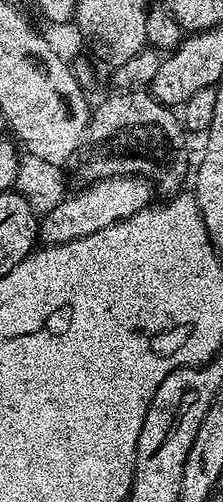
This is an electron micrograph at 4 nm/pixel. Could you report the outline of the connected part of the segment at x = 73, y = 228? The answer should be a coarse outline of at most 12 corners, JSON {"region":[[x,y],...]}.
{"region":[[111,175],[39,220],[41,244],[83,239],[151,204],[153,186]]}

